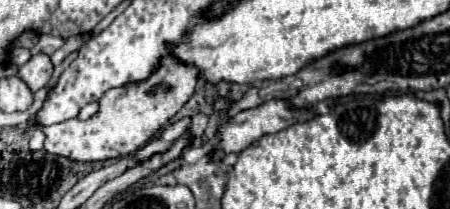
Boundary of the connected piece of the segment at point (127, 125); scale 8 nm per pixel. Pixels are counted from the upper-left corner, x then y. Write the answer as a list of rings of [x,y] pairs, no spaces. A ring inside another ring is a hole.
[[[166,56],[166,60],[162,60],[162,64],[158,64],[158,68],[146,80],[106,90],[100,98],[100,110],[92,118],[70,118],[52,126],[44,126],[44,150],[80,162],[104,162],[110,158],[128,156],[174,118],[174,114],[194,94],[200,78],[202,74],[192,64],[178,64],[174,56]]]

